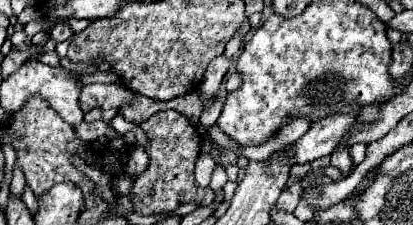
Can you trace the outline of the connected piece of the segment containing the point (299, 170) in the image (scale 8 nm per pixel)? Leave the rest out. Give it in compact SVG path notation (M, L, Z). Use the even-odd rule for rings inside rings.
M307 162L304 164L296 164L293 167L294 168L290 170L289 179L287 181L287 184L284 186L284 189L290 185L293 185L294 183L297 183L298 181L302 181L303 177L310 170L310 163Z

